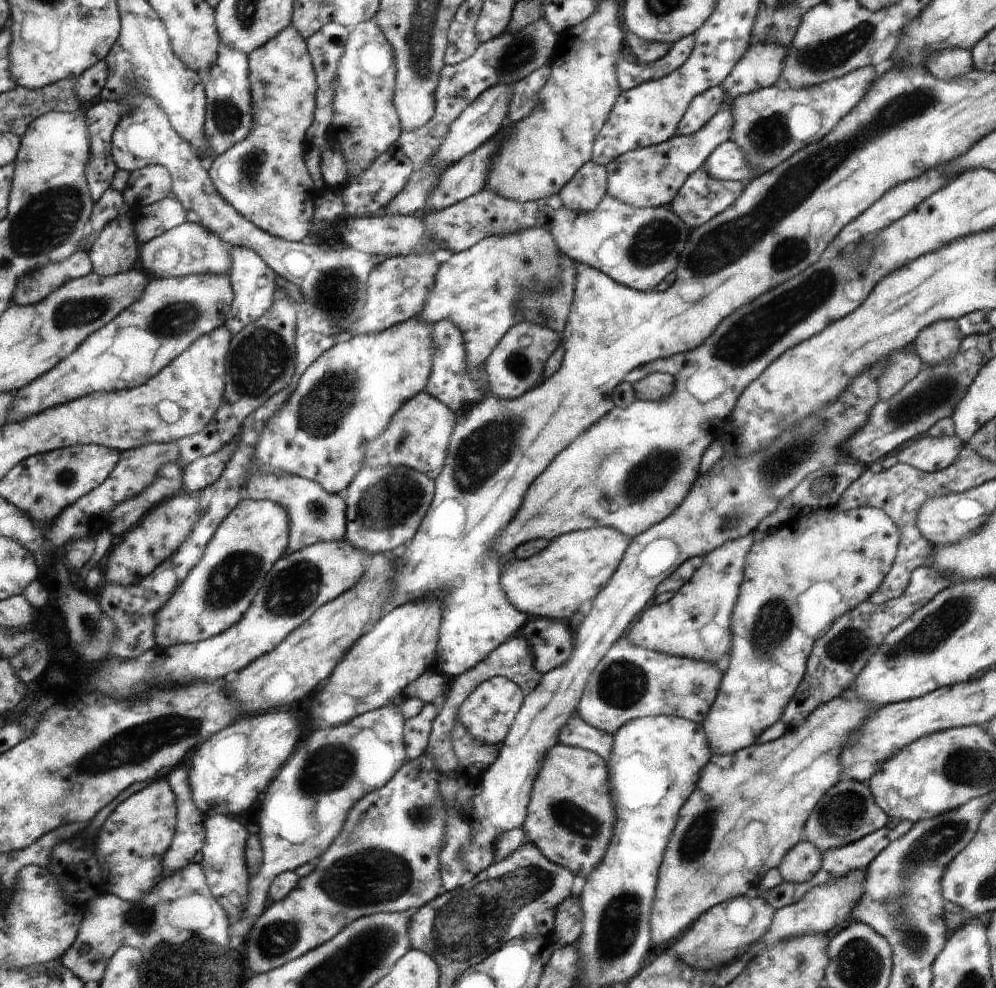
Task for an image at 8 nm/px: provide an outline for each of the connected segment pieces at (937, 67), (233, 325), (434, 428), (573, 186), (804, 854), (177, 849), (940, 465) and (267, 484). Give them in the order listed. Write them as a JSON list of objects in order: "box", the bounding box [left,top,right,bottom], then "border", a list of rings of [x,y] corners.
[{"box":[925,48,973,80],"border":[[[951,48],[936,52],[926,60],[925,67],[940,80],[964,76],[973,69],[971,50]]]},{"box":[226,246,277,337],"border":[[[233,246],[234,252],[234,266],[232,268],[231,278],[236,290],[236,300],[226,326],[232,330],[234,337],[240,334],[242,330],[256,322],[269,311],[270,306],[274,303],[274,292],[277,292],[276,276],[277,273],[273,271],[262,256],[258,256],[254,250],[246,248],[246,246]]]},{"box":[366,391,457,481],"border":[[[423,391],[406,402],[393,416],[393,420],[390,420],[384,433],[369,444],[366,464],[372,468],[404,466],[436,481],[445,467],[446,455],[450,451],[451,438],[456,427],[457,413]]]},{"box":[558,161,608,211],"border":[[[590,161],[558,196],[565,208],[580,211],[593,209],[608,192],[608,179],[608,169]]]},{"box":[778,841,824,883],"border":[[[802,841],[790,848],[778,870],[784,881],[805,883],[812,879],[824,866],[824,854],[814,844]]]},{"box":[164,765,207,876],"border":[[[188,765],[178,766],[167,776],[173,784],[174,792],[178,796],[178,834],[176,840],[172,844],[172,848],[166,854],[164,860],[164,876],[172,876],[178,870],[186,868],[186,866],[194,862],[194,858],[203,852],[203,848],[207,841],[207,817],[201,812],[196,800],[194,800],[194,790],[192,790],[192,780],[190,780],[190,769]]]},{"box":[896,436,962,473],"border":[[[958,436],[918,437],[896,454],[898,463],[904,463],[932,473],[950,467],[961,454],[962,442]]]},{"box":[244,472,346,552],"border":[[[254,472],[244,486],[245,496],[254,500],[270,500],[282,504],[290,518],[288,552],[300,551],[314,543],[338,542],[346,534],[346,505],[343,495],[326,492],[317,482],[294,474],[262,474]]]}]

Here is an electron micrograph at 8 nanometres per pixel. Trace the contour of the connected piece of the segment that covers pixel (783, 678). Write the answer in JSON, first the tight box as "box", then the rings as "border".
{"box":[702,507,901,754],"border":[[[835,507],[798,510],[770,536],[753,542],[746,555],[745,580],[740,598],[732,612],[732,650],[721,680],[716,702],[702,724],[709,735],[712,753],[734,754],[760,742],[760,736],[781,720],[790,699],[800,686],[807,660],[816,640],[829,631],[833,623],[864,603],[884,582],[896,562],[901,544],[898,525],[882,509],[856,507],[838,512]]]}

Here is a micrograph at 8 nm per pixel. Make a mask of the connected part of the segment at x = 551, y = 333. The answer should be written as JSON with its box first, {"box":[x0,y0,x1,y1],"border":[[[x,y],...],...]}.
{"box":[484,321,562,399],"border":[[[522,321],[510,328],[484,366],[486,380],[490,382],[490,392],[504,399],[515,399],[536,388],[544,379],[546,361],[561,343],[562,338],[554,329],[534,322]]]}

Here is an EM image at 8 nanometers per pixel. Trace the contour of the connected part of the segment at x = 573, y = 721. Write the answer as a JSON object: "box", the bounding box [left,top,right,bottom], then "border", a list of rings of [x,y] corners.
{"box":[561,716,614,760],"border":[[[572,716],[564,728],[562,728],[561,742],[571,747],[586,749],[610,760],[612,748],[614,748],[614,736],[601,729],[586,724],[580,717]]]}

